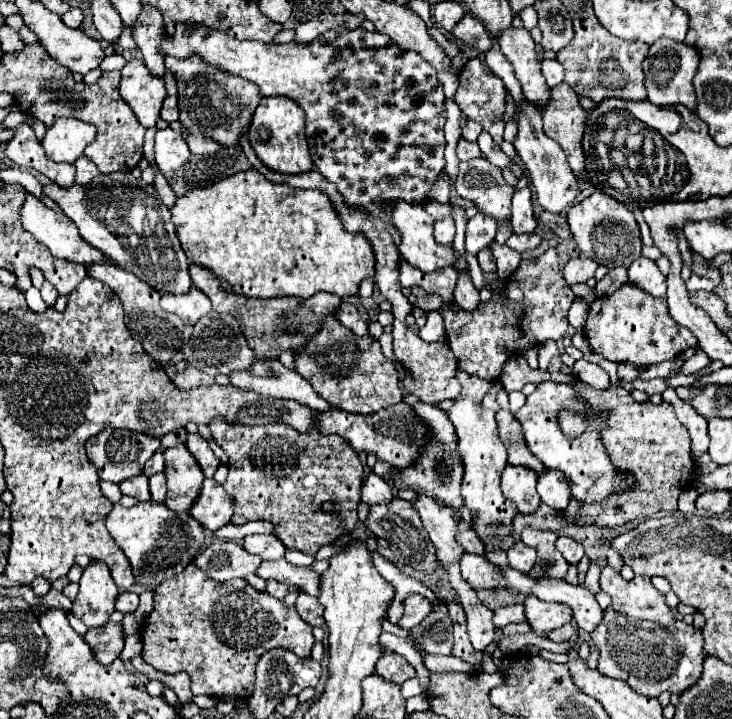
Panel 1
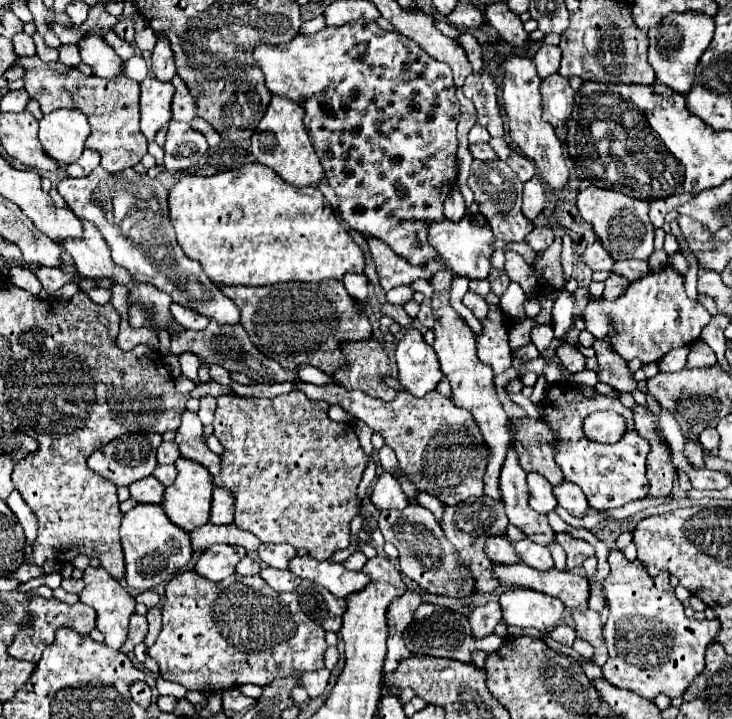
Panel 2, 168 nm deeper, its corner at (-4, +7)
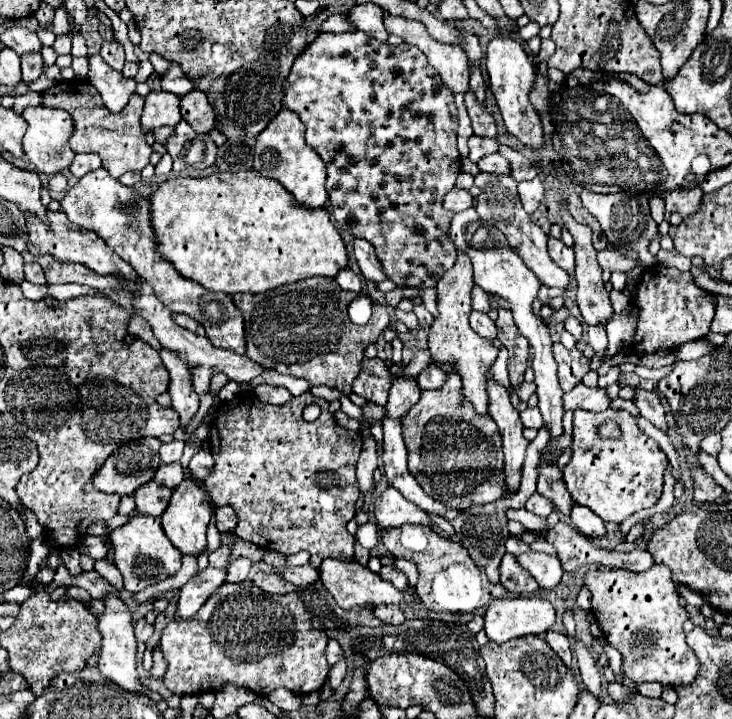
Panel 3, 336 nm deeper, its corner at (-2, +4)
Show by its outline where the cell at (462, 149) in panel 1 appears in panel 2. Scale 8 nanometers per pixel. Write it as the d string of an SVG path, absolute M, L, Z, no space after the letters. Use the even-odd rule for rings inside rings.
M477 143L477 145L471 145L469 149L471 149L473 157L479 159L479 161L493 161L493 159L497 159L497 153L491 149L489 143Z

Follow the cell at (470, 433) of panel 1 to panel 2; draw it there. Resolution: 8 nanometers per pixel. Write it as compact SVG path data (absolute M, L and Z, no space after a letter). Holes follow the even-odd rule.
M447 265L443 269L439 269L439 273L433 275L431 285L435 289L433 293L433 315L435 315L435 342L433 349L439 357L439 365L443 369L443 375L451 381L453 387L453 401L457 407L469 409L483 433L483 439L491 451L491 459L487 465L487 473L485 473L485 495L499 499L499 471L501 465L505 461L505 453L509 447L509 433L507 433L507 413L503 411L499 399L497 399L497 391L495 391L495 383L493 383L494 373L489 365L483 365L483 361L479 361L477 357L477 349L475 349L475 333L471 331L471 327L463 321L463 317L451 307L449 301L449 291L451 291L451 281L453 281L455 273L451 273L451 269L447 269Z

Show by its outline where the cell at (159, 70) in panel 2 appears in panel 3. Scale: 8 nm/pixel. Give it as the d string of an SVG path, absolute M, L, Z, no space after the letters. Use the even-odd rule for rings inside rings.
M169 62L167 72L161 74L161 88L167 92L173 92L177 96L183 96L185 92L193 90L193 82L183 74L181 66L177 62Z

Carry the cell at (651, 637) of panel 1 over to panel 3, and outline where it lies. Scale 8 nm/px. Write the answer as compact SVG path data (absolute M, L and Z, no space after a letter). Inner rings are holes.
M653 564L645 572L633 572L625 568L615 568L615 570L595 568L585 574L585 586L593 594L593 614L595 614L595 620L601 624L605 642L621 652L625 676L635 686L643 682L659 682L665 688L693 684L701 664L697 660L697 654L685 642L683 622L689 618L689 614L677 600L679 594L671 580L671 570L665 564Z

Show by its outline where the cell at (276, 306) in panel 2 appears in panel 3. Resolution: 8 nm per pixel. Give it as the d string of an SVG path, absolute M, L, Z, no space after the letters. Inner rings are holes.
M309 278L261 294L233 296L235 306L245 318L247 356L263 368L305 378L311 386L323 384L349 394L361 370L359 364L365 346L377 342L379 334L389 326L385 306L373 308L373 316L365 326L353 324L347 316L347 306L357 296L355 292L341 290L335 278Z

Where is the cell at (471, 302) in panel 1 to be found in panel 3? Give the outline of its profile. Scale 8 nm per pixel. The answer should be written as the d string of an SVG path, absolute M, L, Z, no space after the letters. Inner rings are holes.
M473 310L471 316L469 316L469 322L471 322L471 328L473 328L479 336L483 336L483 338L487 338L487 340L493 340L493 338L497 336L495 322L493 322L487 314Z

